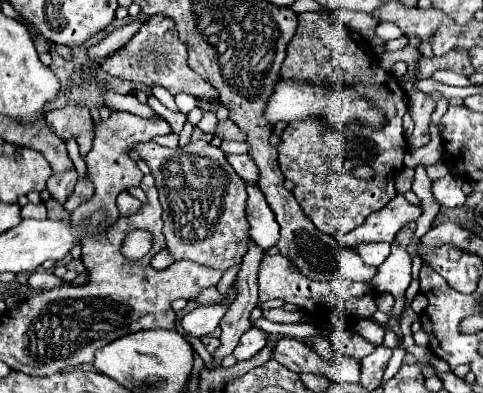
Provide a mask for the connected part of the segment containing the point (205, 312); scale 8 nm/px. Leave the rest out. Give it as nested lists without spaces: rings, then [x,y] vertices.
[[[234,283],[228,289],[228,296],[226,304],[220,304],[220,306],[201,306],[190,310],[188,314],[184,314],[182,320],[180,320],[184,332],[190,334],[190,336],[196,336],[196,338],[212,334],[218,328],[226,308],[230,307],[236,297]]]

